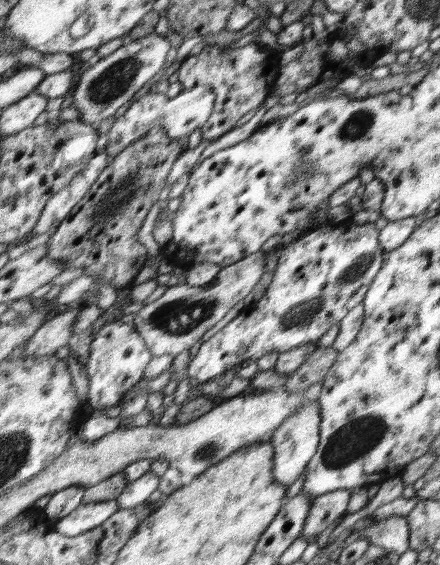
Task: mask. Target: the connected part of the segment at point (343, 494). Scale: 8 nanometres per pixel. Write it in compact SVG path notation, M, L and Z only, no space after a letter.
M328 491L327 494L317 496L307 516L301 537L311 540L318 537L335 519L347 511L351 498L351 491Z

